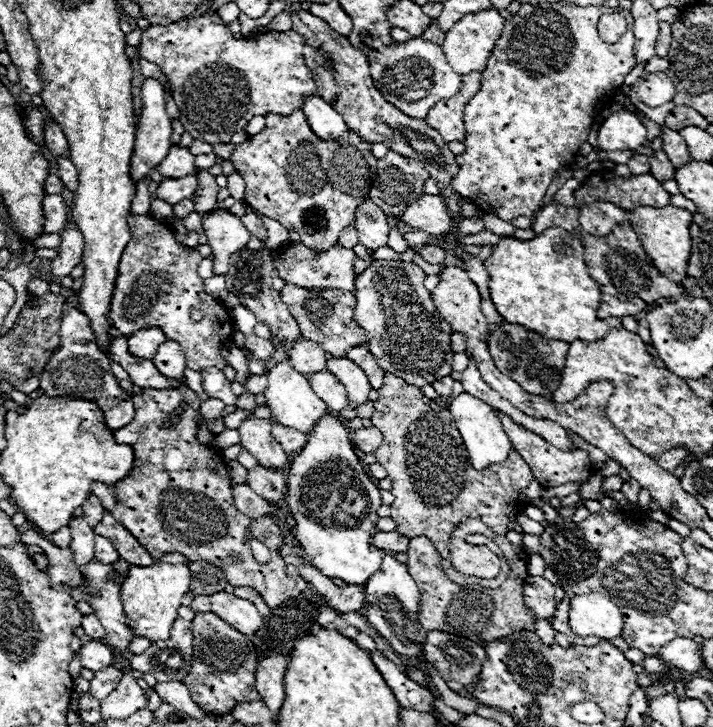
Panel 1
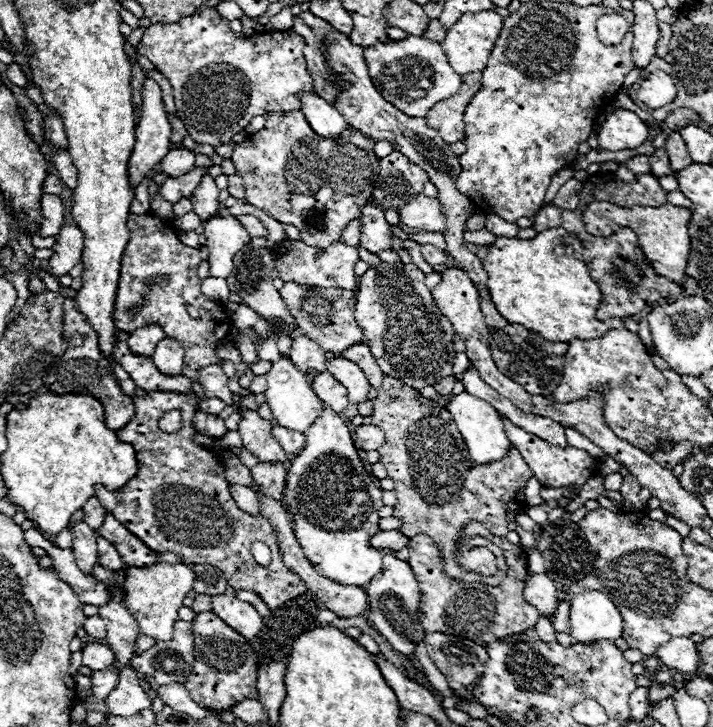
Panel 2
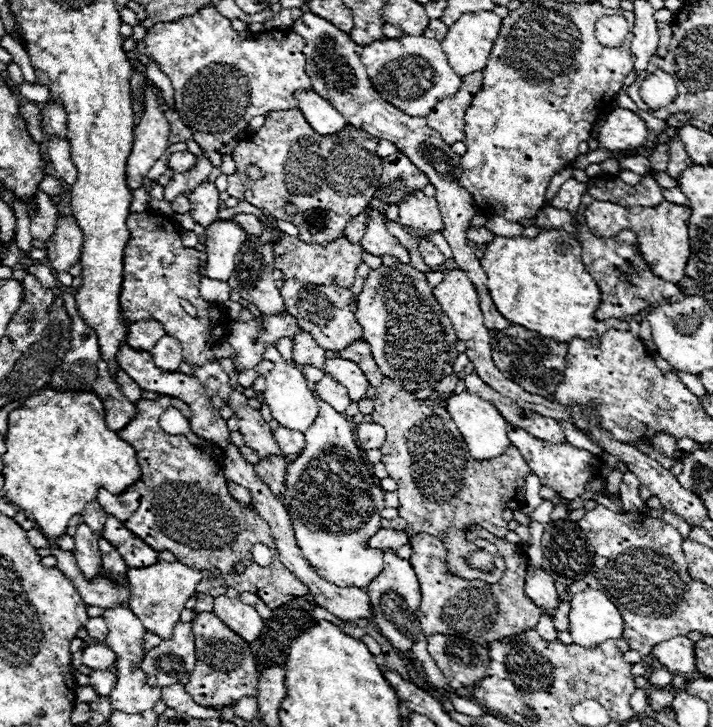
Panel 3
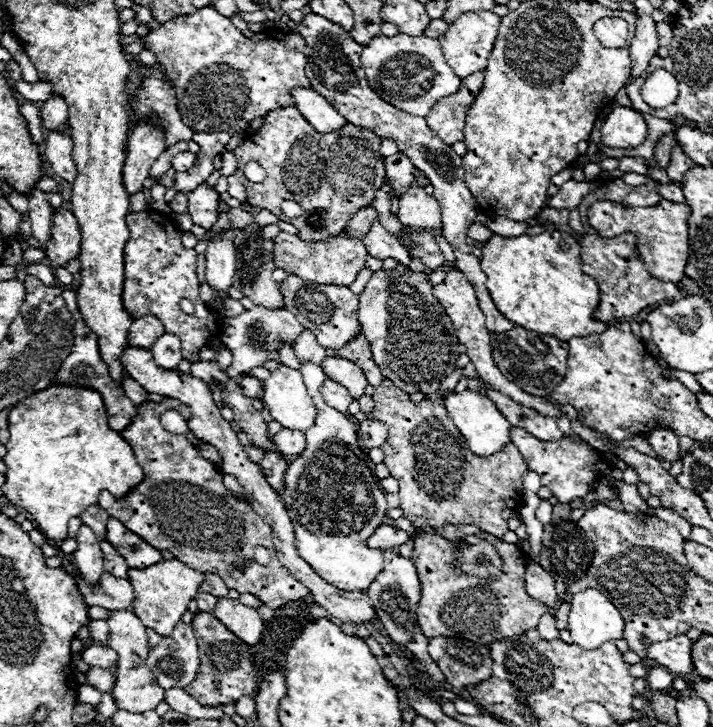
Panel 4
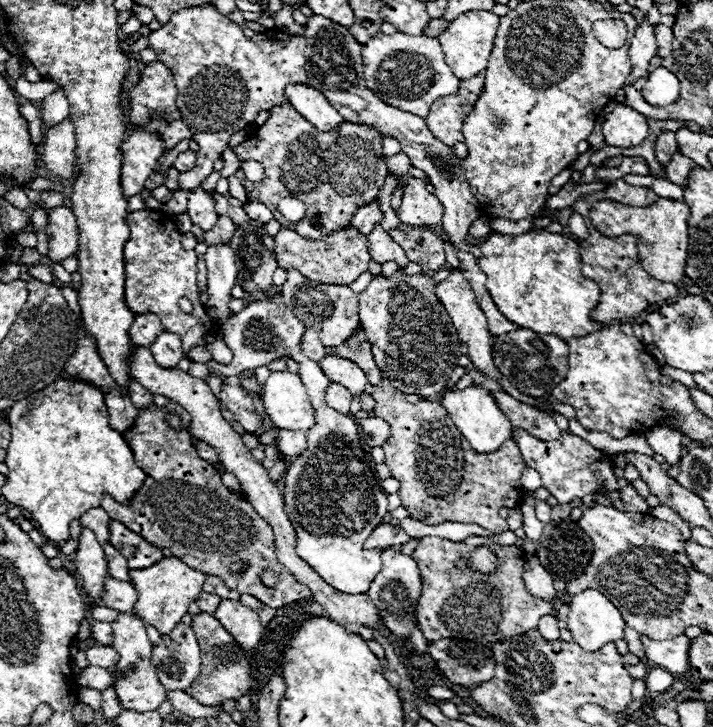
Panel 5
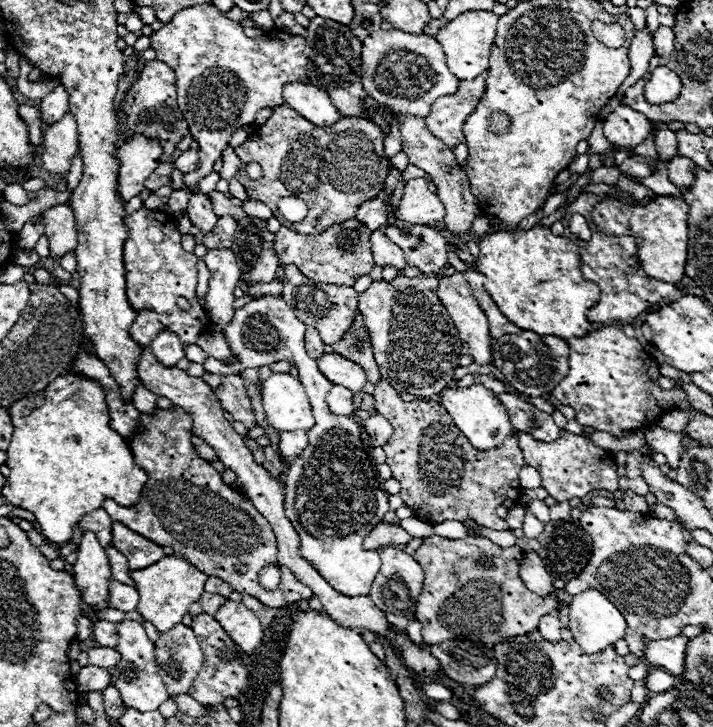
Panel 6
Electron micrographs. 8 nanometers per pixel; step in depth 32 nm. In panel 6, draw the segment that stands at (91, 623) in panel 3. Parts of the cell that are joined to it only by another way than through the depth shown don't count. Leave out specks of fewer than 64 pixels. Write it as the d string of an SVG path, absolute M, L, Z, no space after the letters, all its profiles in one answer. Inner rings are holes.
M94 622L92 636L100 646L106 646L106 648L114 648L116 640L118 640L116 626L112 622Z

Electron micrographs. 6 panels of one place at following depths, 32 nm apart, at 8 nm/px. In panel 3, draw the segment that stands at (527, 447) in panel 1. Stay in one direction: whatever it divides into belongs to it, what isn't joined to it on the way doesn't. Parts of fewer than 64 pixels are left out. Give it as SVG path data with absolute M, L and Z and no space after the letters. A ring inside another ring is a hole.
M508 424L506 430L508 430L508 436L510 436L510 442L522 452L524 460L528 462L530 470L540 478L542 486L558 490L560 496L566 498L566 500L574 500L576 496L580 496L584 492L584 486L588 484L588 480L600 476L602 460L592 456L588 450L574 448L568 442L564 442L564 444L550 444L550 442L540 440L540 438L536 438L536 436L526 432L526 430L516 428L512 424Z

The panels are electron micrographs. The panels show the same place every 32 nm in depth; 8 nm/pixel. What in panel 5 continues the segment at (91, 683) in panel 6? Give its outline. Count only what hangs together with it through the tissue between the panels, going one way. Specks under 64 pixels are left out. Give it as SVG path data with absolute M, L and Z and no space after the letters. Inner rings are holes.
M86 668L80 672L78 686L90 686L96 690L106 690L114 686L114 676L106 668Z

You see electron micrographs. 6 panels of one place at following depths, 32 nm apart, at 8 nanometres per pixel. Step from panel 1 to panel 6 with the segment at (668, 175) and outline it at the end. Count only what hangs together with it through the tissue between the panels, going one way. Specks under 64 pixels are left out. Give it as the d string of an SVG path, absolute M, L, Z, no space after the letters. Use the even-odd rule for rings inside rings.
M660 126L660 130L656 132L656 152L658 152L658 158L660 160L670 160L674 154L676 154L676 132L668 130L666 126Z

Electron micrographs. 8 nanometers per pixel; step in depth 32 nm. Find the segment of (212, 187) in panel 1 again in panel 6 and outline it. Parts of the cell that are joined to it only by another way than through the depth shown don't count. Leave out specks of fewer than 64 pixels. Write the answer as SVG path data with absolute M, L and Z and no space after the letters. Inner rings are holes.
M200 190L190 194L186 212L188 212L192 224L202 230L202 234L210 232L214 228L214 224L218 222L218 216L212 212L212 200L208 198L208 194L202 194Z

